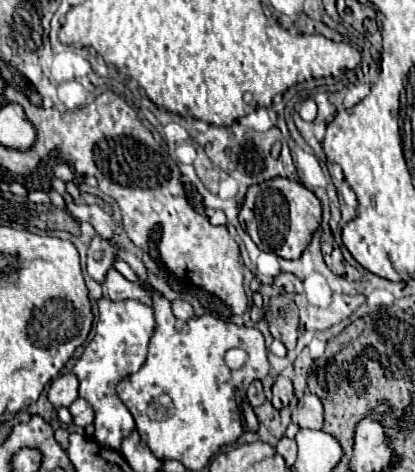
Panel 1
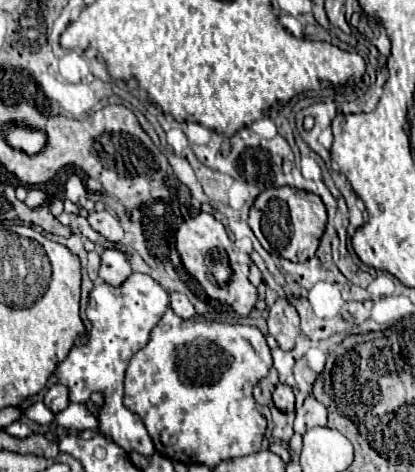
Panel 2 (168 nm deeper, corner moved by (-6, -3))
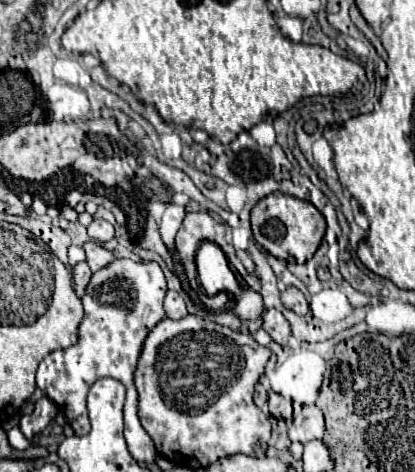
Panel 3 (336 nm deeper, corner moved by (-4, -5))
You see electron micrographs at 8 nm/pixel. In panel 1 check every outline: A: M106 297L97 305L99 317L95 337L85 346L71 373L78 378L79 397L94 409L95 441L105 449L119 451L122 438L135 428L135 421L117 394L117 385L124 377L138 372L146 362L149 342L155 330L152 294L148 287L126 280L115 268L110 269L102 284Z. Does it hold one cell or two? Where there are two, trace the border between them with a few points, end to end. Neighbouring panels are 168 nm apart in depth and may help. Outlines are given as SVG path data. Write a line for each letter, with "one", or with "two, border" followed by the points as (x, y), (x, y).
A: two, border (106, 297), (113, 301), (125, 299), (139, 300), (152, 308)

